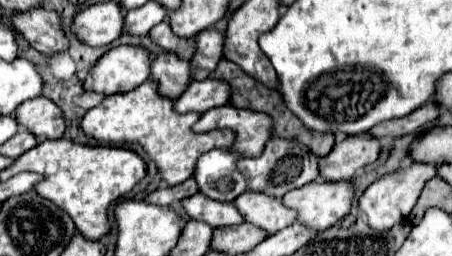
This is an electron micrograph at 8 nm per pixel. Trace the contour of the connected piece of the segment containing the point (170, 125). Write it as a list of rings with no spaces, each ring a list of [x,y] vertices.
[[[148,79],[140,87],[120,93],[120,95],[110,95],[104,97],[104,101],[98,107],[92,107],[80,127],[86,135],[104,141],[108,145],[118,145],[118,143],[140,143],[146,153],[156,161],[158,171],[162,179],[168,185],[178,185],[192,177],[192,169],[196,169],[196,161],[200,155],[212,151],[212,149],[226,149],[232,147],[234,141],[234,131],[232,129],[216,129],[216,131],[206,131],[206,133],[196,133],[192,131],[192,125],[200,119],[200,113],[176,113],[174,111],[174,101],[160,97],[158,85]]]

